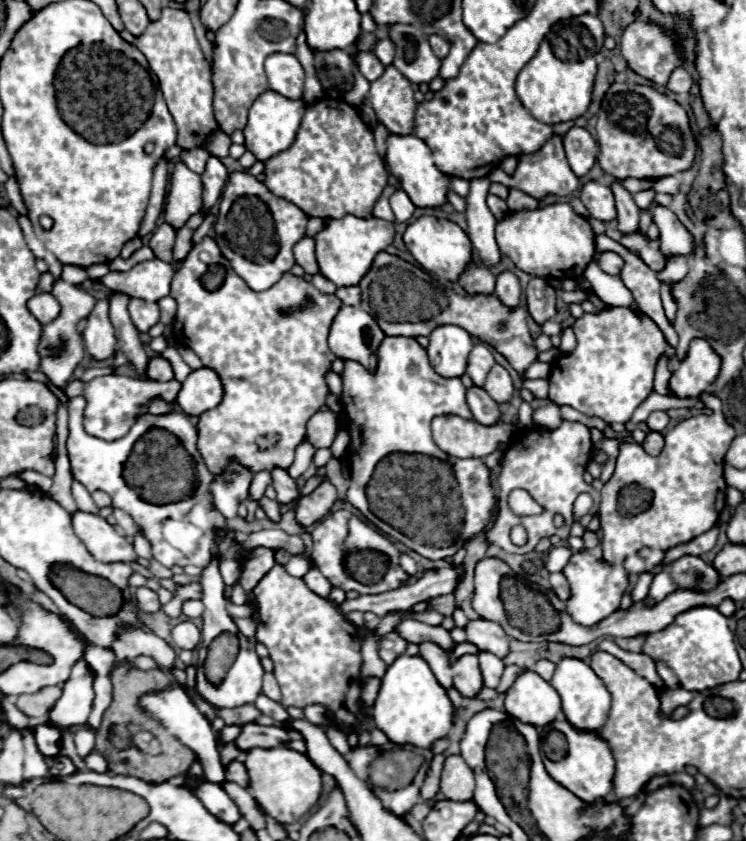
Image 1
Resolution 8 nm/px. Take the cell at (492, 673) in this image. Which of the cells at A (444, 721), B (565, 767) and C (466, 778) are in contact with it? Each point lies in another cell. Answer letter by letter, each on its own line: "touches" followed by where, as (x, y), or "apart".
A: apart
B: apart
C: apart

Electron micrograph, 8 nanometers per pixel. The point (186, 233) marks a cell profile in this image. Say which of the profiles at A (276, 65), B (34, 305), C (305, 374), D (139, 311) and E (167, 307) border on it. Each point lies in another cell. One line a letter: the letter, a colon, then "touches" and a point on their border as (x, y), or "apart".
A: apart
B: apart
C: touches (188, 253)
D: apart
E: apart

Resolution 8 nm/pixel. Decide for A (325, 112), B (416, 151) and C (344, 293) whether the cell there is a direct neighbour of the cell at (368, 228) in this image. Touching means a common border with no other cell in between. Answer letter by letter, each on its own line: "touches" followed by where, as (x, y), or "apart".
A: touches (350, 213)
B: apart
C: touches (348, 285)

